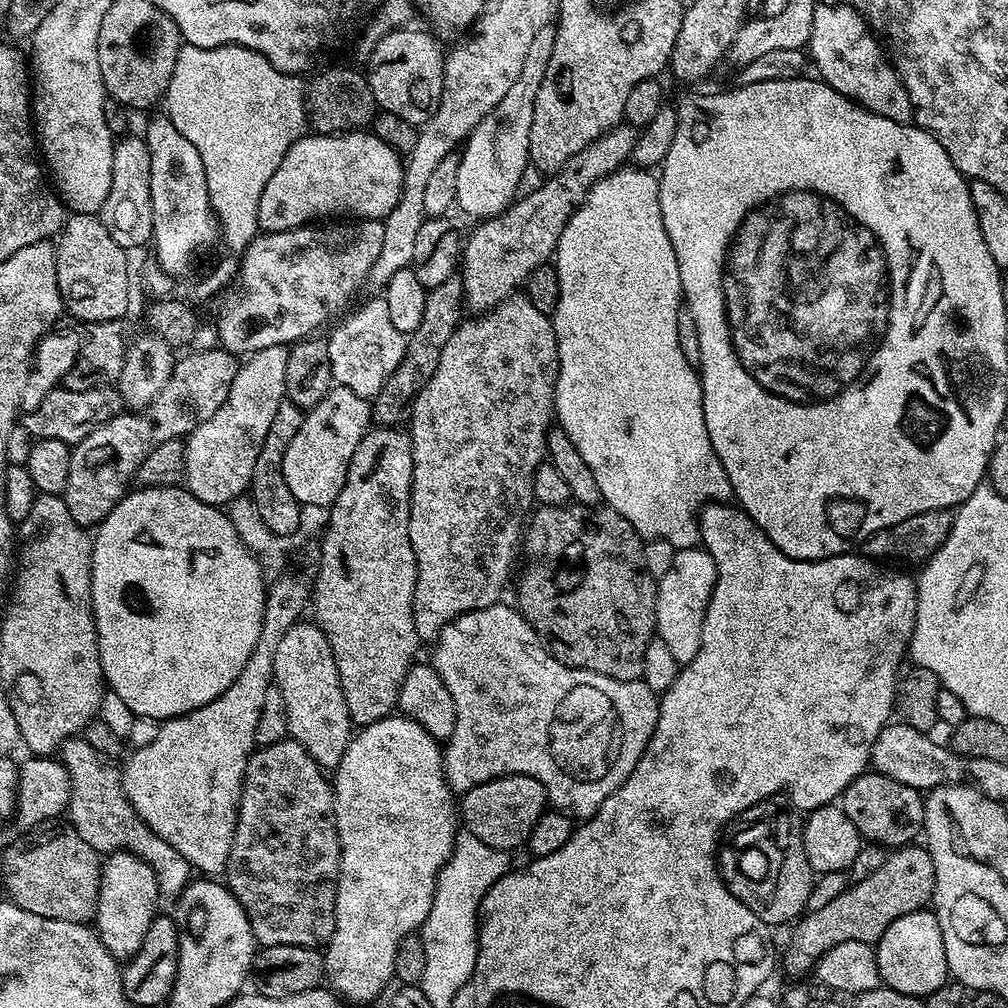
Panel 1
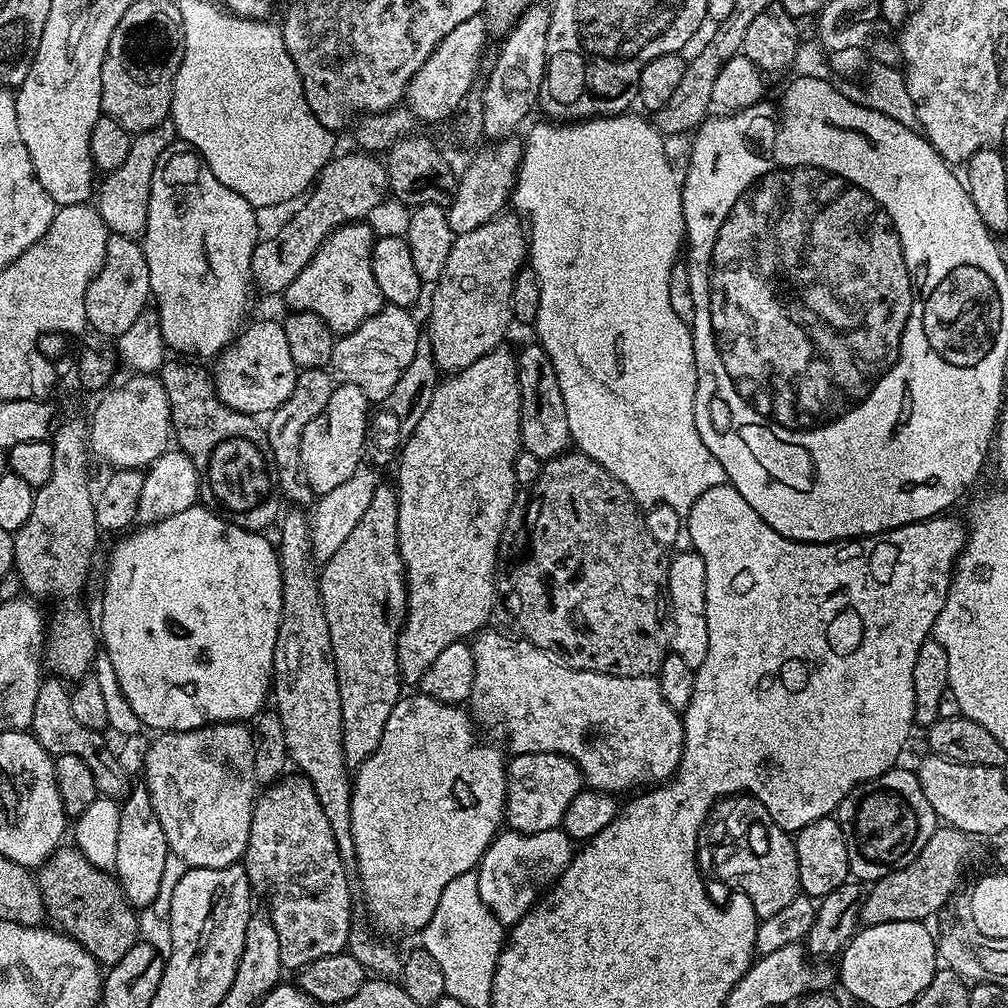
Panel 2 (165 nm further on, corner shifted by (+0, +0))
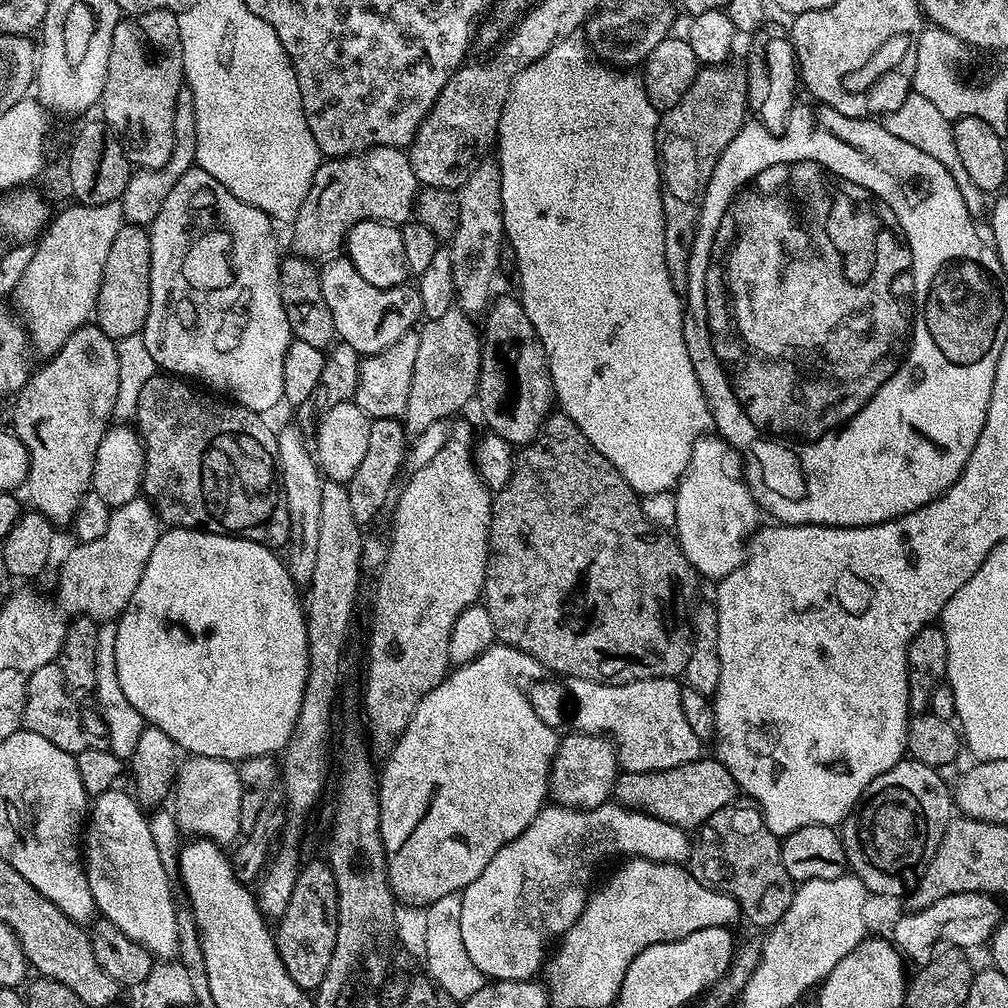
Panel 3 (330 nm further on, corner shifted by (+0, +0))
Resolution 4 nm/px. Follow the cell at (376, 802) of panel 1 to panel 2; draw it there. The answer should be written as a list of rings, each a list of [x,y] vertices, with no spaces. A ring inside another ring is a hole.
[[[423,694],[416,696],[401,695],[399,702],[390,710],[390,718],[386,718],[386,730],[382,730],[382,742],[378,742],[378,750],[355,771],[352,782],[352,805],[350,806],[350,822],[354,834],[354,850],[358,858],[360,875],[358,883],[364,891],[364,904],[370,915],[376,919],[377,929],[385,928],[388,932],[412,932],[422,930],[434,918],[434,910],[438,907],[438,898],[442,898],[442,890],[454,882],[462,874],[473,871],[484,856],[484,851],[491,846],[505,823],[504,807],[508,804],[508,765],[503,756],[492,744],[483,744],[476,737],[477,725],[471,715],[463,707],[455,704],[443,704]]]

